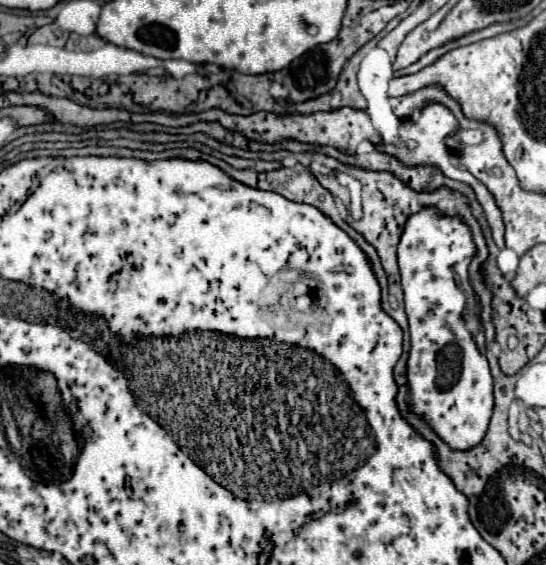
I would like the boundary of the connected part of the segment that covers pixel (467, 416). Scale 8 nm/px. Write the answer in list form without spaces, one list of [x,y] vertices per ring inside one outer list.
[[[432,207],[408,217],[398,245],[398,263],[412,341],[406,361],[406,379],[410,387],[408,405],[410,411],[422,417],[450,449],[474,449],[474,445],[486,435],[494,405],[492,375],[482,349],[484,329],[480,325],[480,301],[468,283],[468,265],[474,251],[476,247],[470,229],[460,219],[440,217]]]

